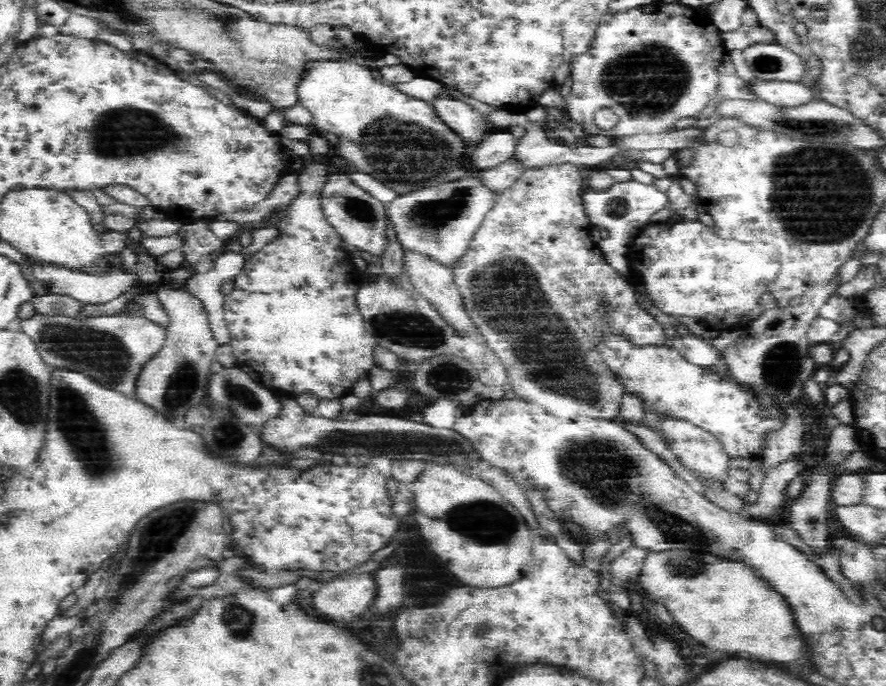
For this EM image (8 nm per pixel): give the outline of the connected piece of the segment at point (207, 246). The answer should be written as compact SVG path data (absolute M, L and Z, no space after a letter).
M195 220L181 223L177 230L177 237L181 238L183 254L189 262L202 260L210 252L219 252L226 249L227 241L221 239L212 231L210 220Z

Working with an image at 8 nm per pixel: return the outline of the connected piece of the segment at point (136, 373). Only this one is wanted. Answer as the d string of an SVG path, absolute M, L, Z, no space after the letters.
M126 310L103 316L80 313L76 318L55 314L34 315L15 323L37 346L42 361L54 371L84 375L110 390L128 397L137 392L137 383L146 362L163 347L166 327L148 320L144 315Z

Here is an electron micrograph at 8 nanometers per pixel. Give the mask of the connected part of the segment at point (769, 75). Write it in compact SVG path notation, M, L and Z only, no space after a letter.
M776 42L754 44L742 56L759 82L800 82L807 74L802 57Z

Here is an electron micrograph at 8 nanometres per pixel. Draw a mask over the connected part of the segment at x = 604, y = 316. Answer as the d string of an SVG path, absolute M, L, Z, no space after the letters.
M572 162L546 163L542 166L530 167L518 180L510 183L498 196L470 239L467 249L460 258L451 264L453 284L458 289L459 300L463 310L467 314L471 325L477 330L477 334L486 343L486 346L500 359L506 368L509 384L518 399L541 406L548 413L559 414L560 417L573 417L582 415L586 418L616 419L618 418L622 394L625 392L625 382L621 376L615 374L608 361L603 356L603 346L606 339L619 337L624 339L631 348L650 348L650 346L668 347L668 336L664 332L664 325L658 322L658 318L652 314L650 308L646 308L638 298L639 285L634 284L629 278L614 270L604 258L599 245L594 243L590 232L593 225L587 217L582 200L584 188L581 185L585 175L582 169Z

